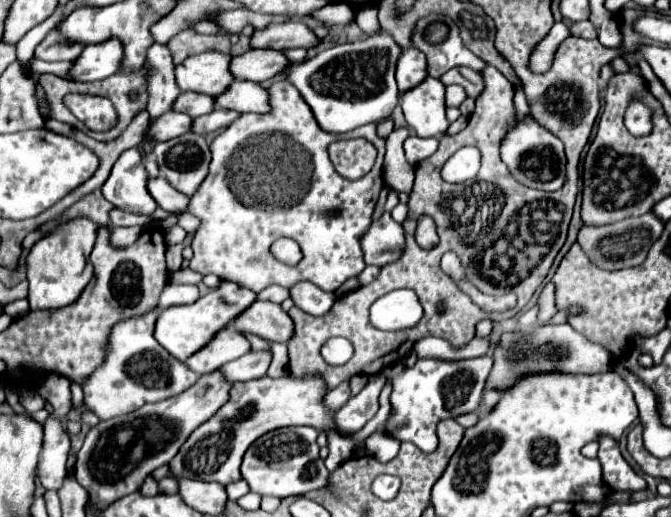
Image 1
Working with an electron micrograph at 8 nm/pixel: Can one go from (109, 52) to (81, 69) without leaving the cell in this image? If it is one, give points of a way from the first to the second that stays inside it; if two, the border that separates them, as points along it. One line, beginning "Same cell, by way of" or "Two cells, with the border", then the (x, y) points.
Same cell, by way of (99, 65), (83, 68)

